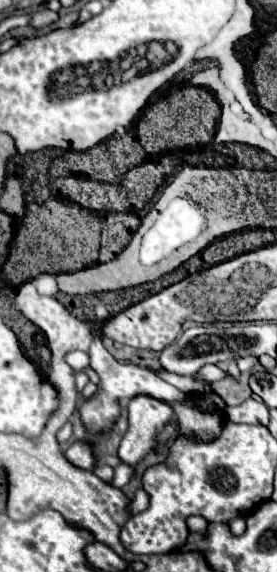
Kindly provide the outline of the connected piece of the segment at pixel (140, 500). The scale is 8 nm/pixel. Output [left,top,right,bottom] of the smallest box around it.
[129,489,149,513]

